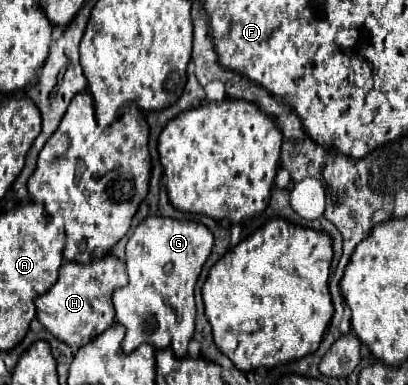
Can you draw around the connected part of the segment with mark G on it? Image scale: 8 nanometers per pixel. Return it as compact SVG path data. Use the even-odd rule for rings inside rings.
M146 217L130 235L126 243L126 269L128 269L128 285L114 291L114 309L120 325L126 327L126 337L122 341L122 349L132 353L138 345L150 343L156 349L172 349L178 359L186 357L188 343L194 335L194 285L198 275L212 251L214 237L206 229L206 225L196 221L176 221L170 217Z

